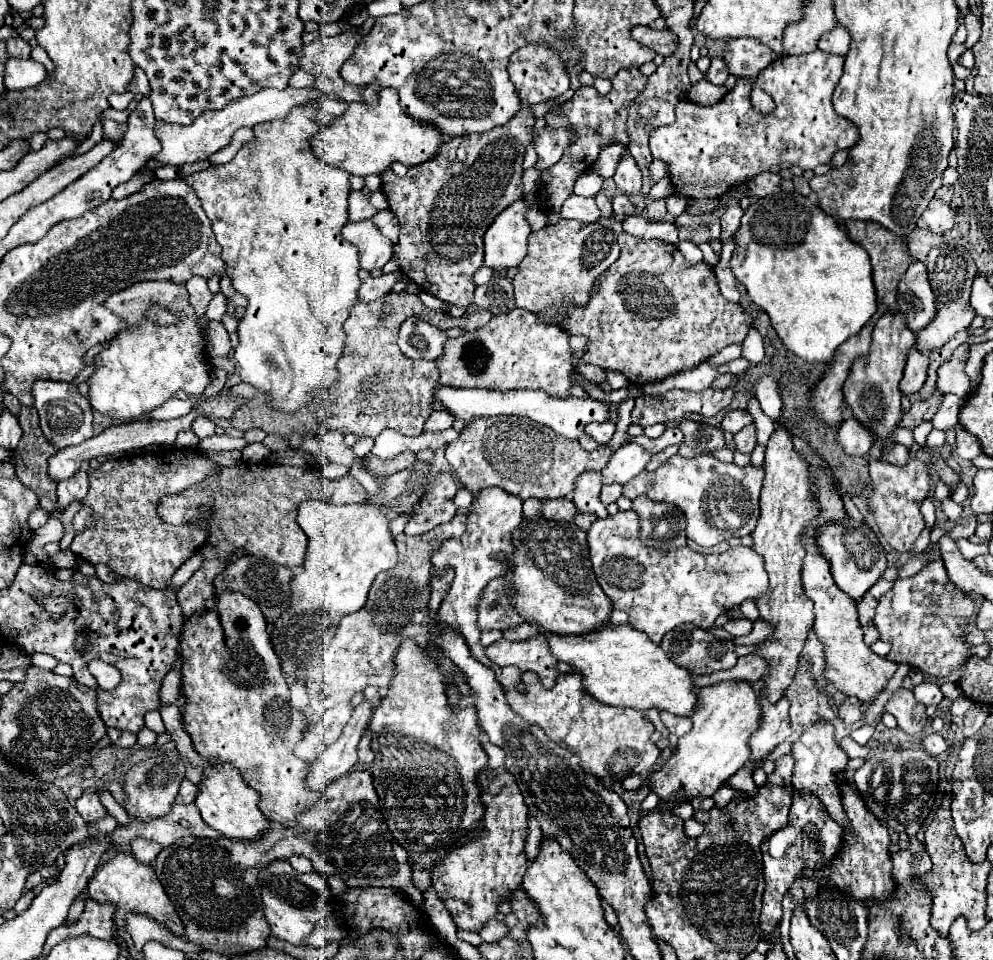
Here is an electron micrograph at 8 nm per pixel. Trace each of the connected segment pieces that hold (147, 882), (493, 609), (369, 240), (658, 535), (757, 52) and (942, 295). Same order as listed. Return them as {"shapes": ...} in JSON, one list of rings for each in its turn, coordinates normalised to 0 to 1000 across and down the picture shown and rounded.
{"shapes":[[[[116,888],[114,894],[104,898],[96,906],[94,915],[90,917],[88,931],[96,940],[118,940],[118,950],[116,950],[118,963],[126,963],[126,952],[128,950],[144,950],[144,952],[160,958],[168,967],[174,967],[176,973],[184,973],[186,971],[184,969],[186,965],[184,965],[182,956],[178,954],[170,933],[166,931],[162,919],[158,917],[158,913],[154,908],[154,902],[142,900],[140,896],[136,896],[136,892],[132,888]]],[[[498,602],[492,606],[488,613],[488,619],[482,627],[482,652],[484,656],[492,654],[503,654],[503,656],[513,656],[525,652],[525,640],[517,629],[513,629],[511,623],[513,606],[509,602]]],[[[374,229],[347,233],[345,248],[358,254],[358,258],[362,260],[362,275],[366,281],[374,283],[374,281],[386,279],[396,267],[394,263],[396,252],[388,248]]],[[[641,517],[637,531],[646,540],[646,563],[664,573],[690,569],[690,535],[680,525],[660,523],[654,517]]],[[[758,40],[734,42],[728,60],[742,81],[758,81],[778,65],[776,52]]],[[[948,254],[938,258],[936,263],[934,283],[936,283],[938,300],[944,308],[944,329],[932,344],[923,346],[923,358],[930,365],[940,365],[956,356],[966,344],[976,342],[978,333],[982,331],[980,321],[976,321],[976,308],[978,308],[978,294],[984,285],[984,277],[972,258],[960,258],[960,256]]]]}

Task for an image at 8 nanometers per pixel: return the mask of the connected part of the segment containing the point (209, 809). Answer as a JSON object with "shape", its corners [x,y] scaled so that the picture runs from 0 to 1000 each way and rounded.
{"shape":[[[233,796],[208,798],[204,804],[204,817],[200,817],[200,827],[196,838],[208,860],[233,875],[261,875],[273,863],[273,856],[261,844],[263,829],[251,821],[243,806]]]}

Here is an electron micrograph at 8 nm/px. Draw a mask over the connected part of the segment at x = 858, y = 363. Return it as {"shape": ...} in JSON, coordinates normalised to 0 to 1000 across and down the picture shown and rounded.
{"shape":[[[891,327],[889,331],[883,333],[879,342],[879,356],[877,365],[873,371],[863,373],[859,377],[857,390],[849,402],[851,417],[855,425],[859,427],[859,433],[879,450],[879,454],[889,463],[889,473],[901,463],[897,458],[897,450],[905,446],[909,427],[907,427],[907,406],[905,398],[909,394],[909,381],[911,381],[911,371],[913,365],[921,358],[921,348],[915,346],[911,340],[911,329],[909,327]]]}

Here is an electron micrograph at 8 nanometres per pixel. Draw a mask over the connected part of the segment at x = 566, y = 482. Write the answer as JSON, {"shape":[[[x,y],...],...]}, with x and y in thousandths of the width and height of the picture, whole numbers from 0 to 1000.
{"shape":[[[486,433],[484,438],[472,438],[468,446],[464,448],[462,456],[456,458],[456,463],[450,465],[448,475],[464,502],[466,508],[470,508],[476,515],[482,515],[482,510],[492,506],[503,506],[513,515],[523,517],[525,521],[531,519],[563,519],[577,513],[577,504],[585,492],[605,492],[609,483],[613,481],[613,475],[617,471],[609,465],[589,471],[581,458],[571,458],[563,452],[559,452],[555,446],[549,446],[547,442],[541,442],[537,438],[525,438],[523,433]]]}

